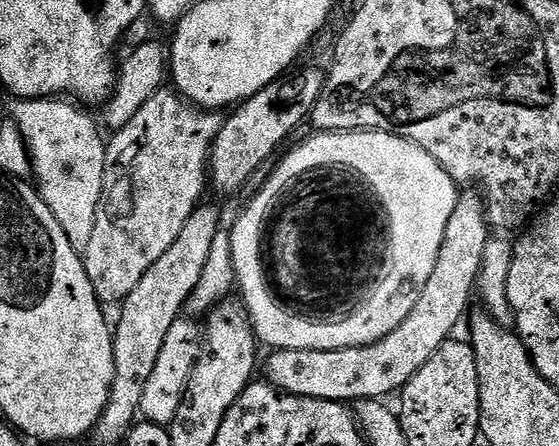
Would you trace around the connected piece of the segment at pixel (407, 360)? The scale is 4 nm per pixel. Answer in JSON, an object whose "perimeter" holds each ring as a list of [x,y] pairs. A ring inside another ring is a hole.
{"perimeter":[[[464,189],[456,196],[456,208],[450,215],[450,222],[446,225],[446,237],[442,241],[442,249],[438,249],[438,261],[434,261],[434,273],[430,273],[426,285],[422,285],[422,297],[418,297],[418,305],[410,309],[410,317],[394,329],[382,341],[374,345],[362,345],[350,349],[276,349],[271,352],[268,360],[263,360],[262,375],[273,387],[284,391],[287,395],[298,397],[310,397],[322,401],[334,401],[344,403],[345,401],[357,401],[362,399],[383,400],[384,395],[395,396],[438,353],[443,343],[453,338],[456,326],[469,314],[468,302],[474,299],[480,281],[480,271],[484,268],[482,253],[486,253],[486,241],[490,238],[488,226],[488,214],[484,211],[484,197],[476,189]]]}

